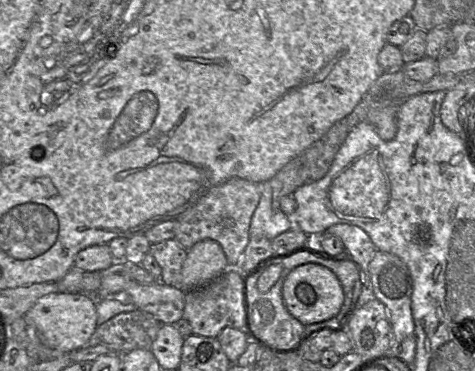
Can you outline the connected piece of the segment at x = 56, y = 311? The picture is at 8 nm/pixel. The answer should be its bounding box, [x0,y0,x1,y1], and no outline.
[24,292,97,352]

